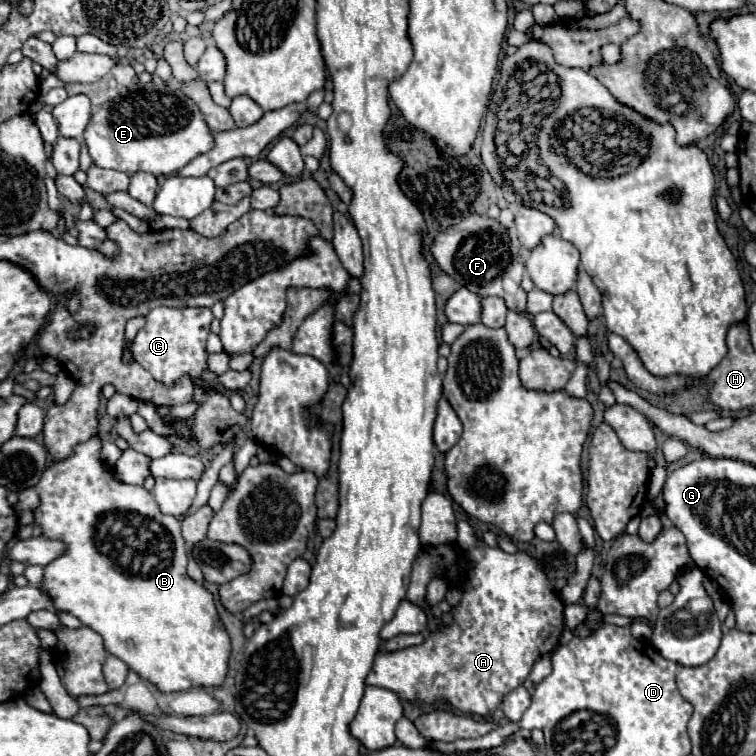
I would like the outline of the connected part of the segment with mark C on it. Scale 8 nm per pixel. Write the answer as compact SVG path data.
M204 307L154 308L146 317L146 327L142 327L132 341L132 355L144 369L166 385L176 383L184 373L190 373L194 383L198 383L200 373L206 369L206 337L212 319L212 311Z

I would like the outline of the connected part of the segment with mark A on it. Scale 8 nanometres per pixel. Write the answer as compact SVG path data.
M458 521L456 543L468 551L474 567L468 571L468 581L464 583L464 595L456 609L452 609L452 627L440 625L438 633L430 633L422 645L406 647L398 651L380 651L374 659L372 671L368 675L368 685L384 687L396 691L404 701L424 701L434 703L436 699L446 699L462 713L474 713L478 717L488 717L500 707L502 697L514 687L522 685L532 669L532 665L546 653L550 653L564 629L564 605L556 591L550 589L550 581L532 563L532 557L524 551L516 555L504 553L500 547L488 547L478 539L466 521Z

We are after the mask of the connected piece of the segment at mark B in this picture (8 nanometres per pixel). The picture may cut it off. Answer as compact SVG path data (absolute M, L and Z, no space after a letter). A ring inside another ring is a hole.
M99 435L90 437L86 443L80 443L80 447L76 447L72 457L48 467L44 471L44 475L40 477L40 483L36 485L36 491L38 491L40 501L42 501L40 507L34 511L36 513L36 525L42 527L42 535L48 535L48 539L64 539L64 543L68 543L68 555L62 555L60 559L56 559L56 563L50 563L48 567L44 567L42 587L44 587L44 591L48 591L48 595L52 595L56 607L72 613L74 617L78 617L82 621L82 625L92 627L96 633L100 633L104 639L106 651L124 659L124 663L128 663L128 667L132 671L136 671L142 679L156 685L158 691L172 693L172 691L184 691L190 687L220 687L224 683L226 673L228 673L230 637L222 625L222 619L220 619L218 609L214 605L212 593L206 587L192 581L186 573L186 561L188 559L186 559L186 545L184 545L184 539L180 535L180 521L172 515L162 515L158 503L154 501L154 495L150 491L146 491L144 487L126 485L126 483L120 483L118 479L114 479L114 475L106 469L106 463L100 461L101 449L102 441Z

